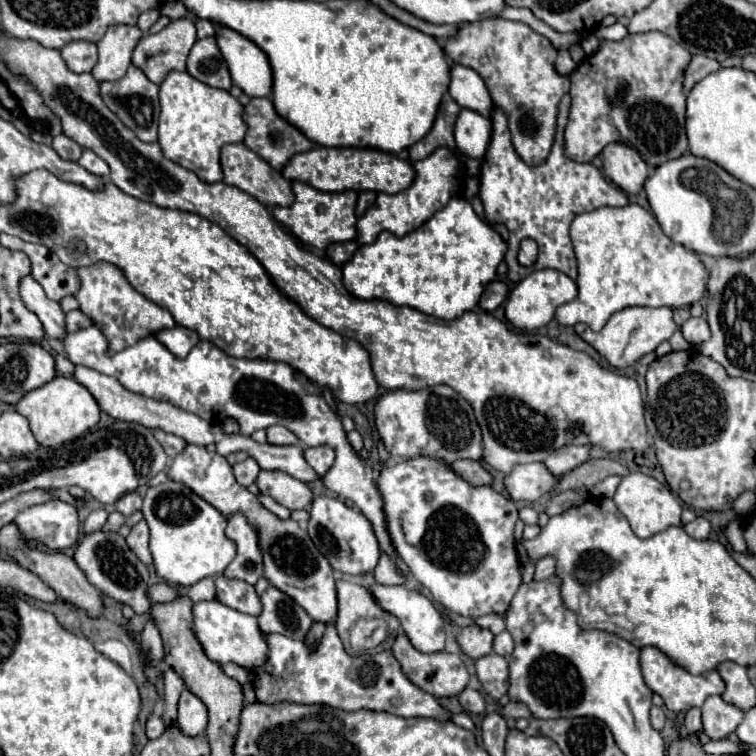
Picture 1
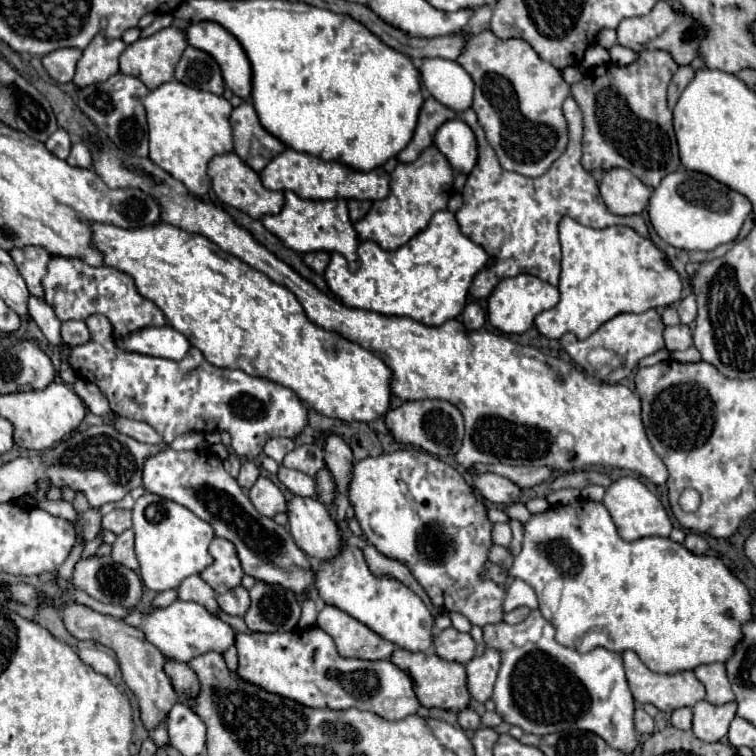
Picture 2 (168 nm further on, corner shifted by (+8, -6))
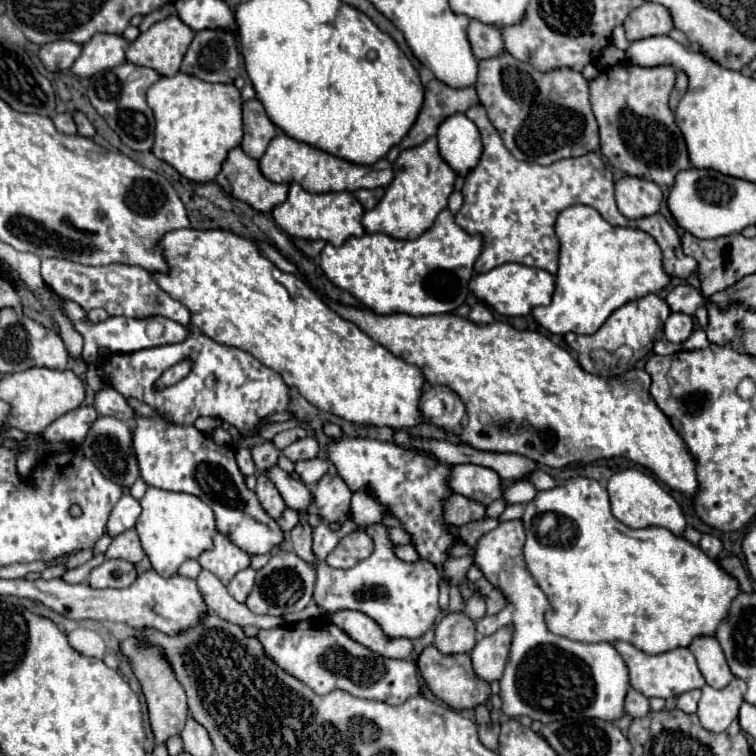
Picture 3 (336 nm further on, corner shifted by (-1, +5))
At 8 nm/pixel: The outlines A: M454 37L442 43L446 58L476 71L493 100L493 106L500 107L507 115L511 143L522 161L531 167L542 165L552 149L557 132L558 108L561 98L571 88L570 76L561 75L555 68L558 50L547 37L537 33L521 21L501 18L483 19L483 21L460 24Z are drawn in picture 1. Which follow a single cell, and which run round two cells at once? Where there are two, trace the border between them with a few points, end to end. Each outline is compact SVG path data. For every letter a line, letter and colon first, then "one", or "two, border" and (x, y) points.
A: one

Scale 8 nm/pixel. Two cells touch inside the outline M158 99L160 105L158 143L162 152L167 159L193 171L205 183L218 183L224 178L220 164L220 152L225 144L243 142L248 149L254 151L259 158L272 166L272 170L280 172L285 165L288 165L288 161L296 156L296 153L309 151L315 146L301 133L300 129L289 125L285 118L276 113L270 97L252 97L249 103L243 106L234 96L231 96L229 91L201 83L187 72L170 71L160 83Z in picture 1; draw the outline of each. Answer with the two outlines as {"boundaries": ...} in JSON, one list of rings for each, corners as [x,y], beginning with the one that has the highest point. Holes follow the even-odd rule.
{"boundaries":[[[[170,71],[164,81],[160,83],[158,93],[160,113],[158,120],[158,143],[165,157],[193,171],[205,183],[218,183],[224,178],[220,164],[221,148],[225,144],[241,143],[247,131],[243,121],[244,106],[231,96],[229,91],[218,89],[201,83],[187,72]]],[[[252,97],[243,108],[243,121],[247,125],[246,135],[242,141],[248,149],[254,151],[259,158],[265,160],[274,171],[282,171],[288,161],[292,160],[296,153],[309,151],[314,143],[309,141],[296,126],[289,125],[285,118],[276,113],[270,97]]]]}

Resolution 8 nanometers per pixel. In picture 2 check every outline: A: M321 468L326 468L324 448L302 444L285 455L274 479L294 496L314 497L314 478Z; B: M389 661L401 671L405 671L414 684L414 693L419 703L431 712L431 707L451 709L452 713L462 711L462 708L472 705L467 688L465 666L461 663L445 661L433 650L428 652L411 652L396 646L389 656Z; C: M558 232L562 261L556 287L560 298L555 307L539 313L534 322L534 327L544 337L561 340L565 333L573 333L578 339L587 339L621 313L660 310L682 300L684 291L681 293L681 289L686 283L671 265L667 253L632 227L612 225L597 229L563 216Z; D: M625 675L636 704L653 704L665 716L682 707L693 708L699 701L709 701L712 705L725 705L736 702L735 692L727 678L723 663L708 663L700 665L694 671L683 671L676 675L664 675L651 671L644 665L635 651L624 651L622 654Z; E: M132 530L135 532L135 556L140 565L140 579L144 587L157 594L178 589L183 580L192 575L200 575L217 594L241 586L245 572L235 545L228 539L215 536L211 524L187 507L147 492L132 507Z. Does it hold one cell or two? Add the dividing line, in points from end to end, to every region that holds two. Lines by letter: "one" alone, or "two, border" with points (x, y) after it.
A: two, border (281, 464), (288, 468), (296, 468), (314, 477)
B: one
C: one
D: two, border (693, 671), (706, 690), (706, 699)
E: two, border (215, 536), (208, 545), (208, 552), (212, 557), (212, 561), (200, 574)

